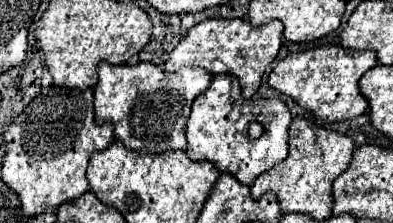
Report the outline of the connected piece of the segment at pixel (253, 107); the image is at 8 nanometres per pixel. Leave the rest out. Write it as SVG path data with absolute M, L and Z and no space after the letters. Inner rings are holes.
M216 75L210 87L192 103L186 125L186 155L192 161L210 161L220 173L230 173L240 183L252 187L258 175L286 159L290 123L292 115L280 99L244 99L234 75ZM252 121L258 121L264 127L264 133L258 139L248 137L248 125Z

